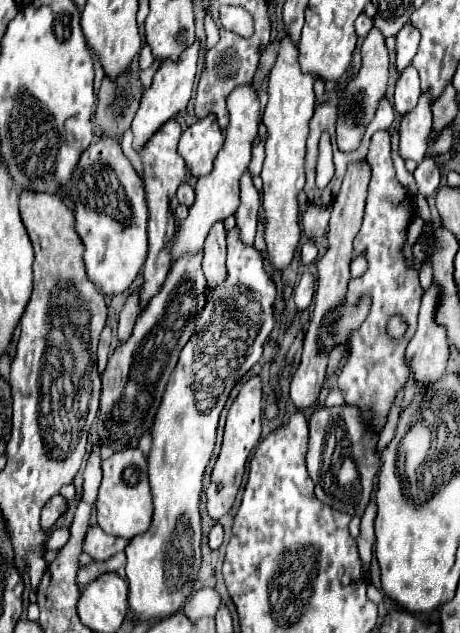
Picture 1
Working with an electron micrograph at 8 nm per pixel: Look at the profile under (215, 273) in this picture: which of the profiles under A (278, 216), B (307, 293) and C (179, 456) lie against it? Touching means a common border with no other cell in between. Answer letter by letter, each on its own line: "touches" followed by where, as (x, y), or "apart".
A: apart
B: apart
C: touches (225, 264)

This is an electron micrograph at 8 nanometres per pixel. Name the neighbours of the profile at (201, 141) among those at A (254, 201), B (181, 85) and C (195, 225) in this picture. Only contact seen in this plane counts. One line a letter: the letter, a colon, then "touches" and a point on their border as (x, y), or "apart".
A: apart
B: apart
C: touches (216, 157)

